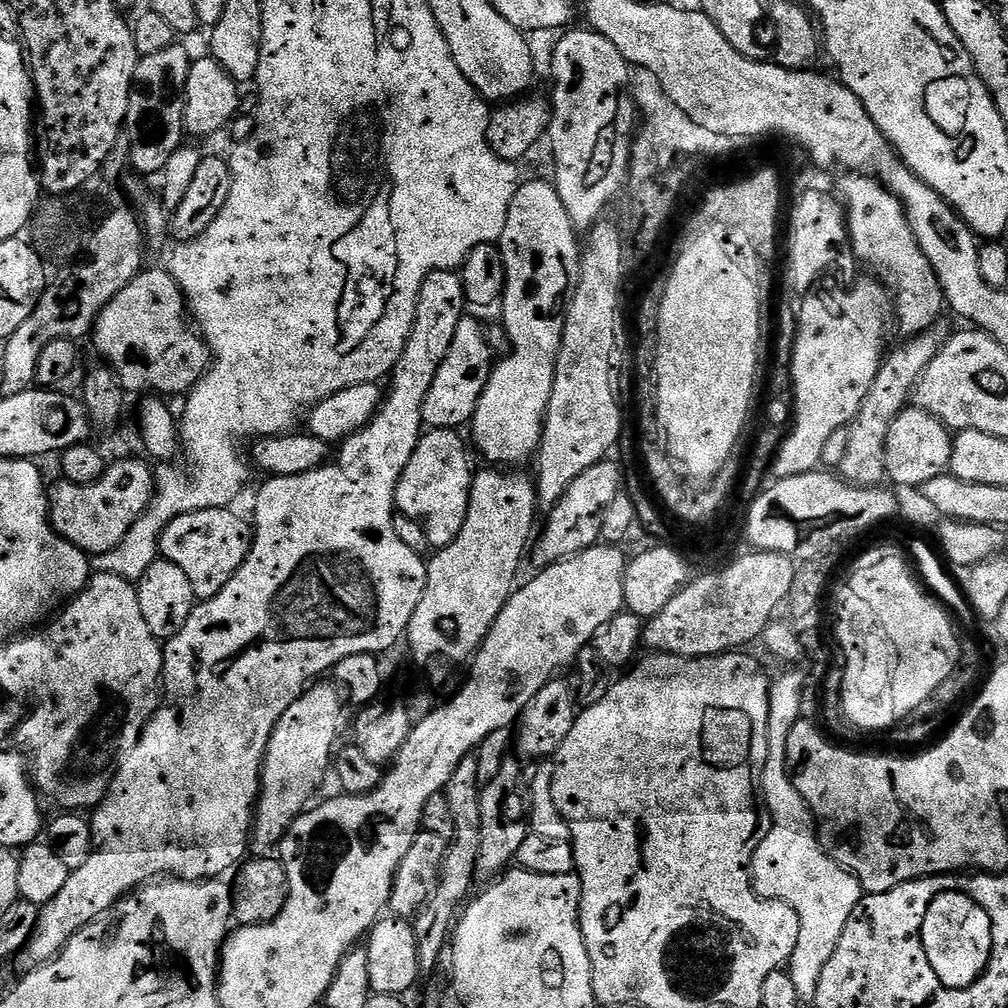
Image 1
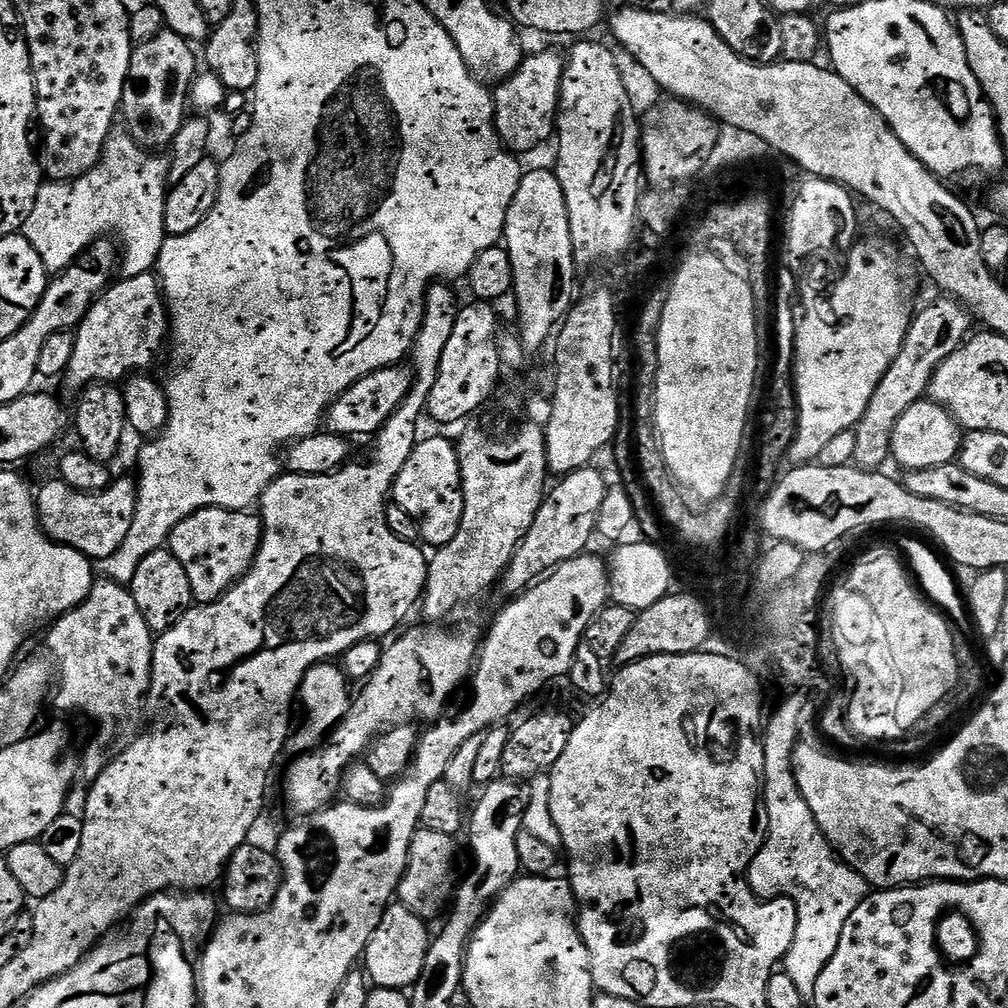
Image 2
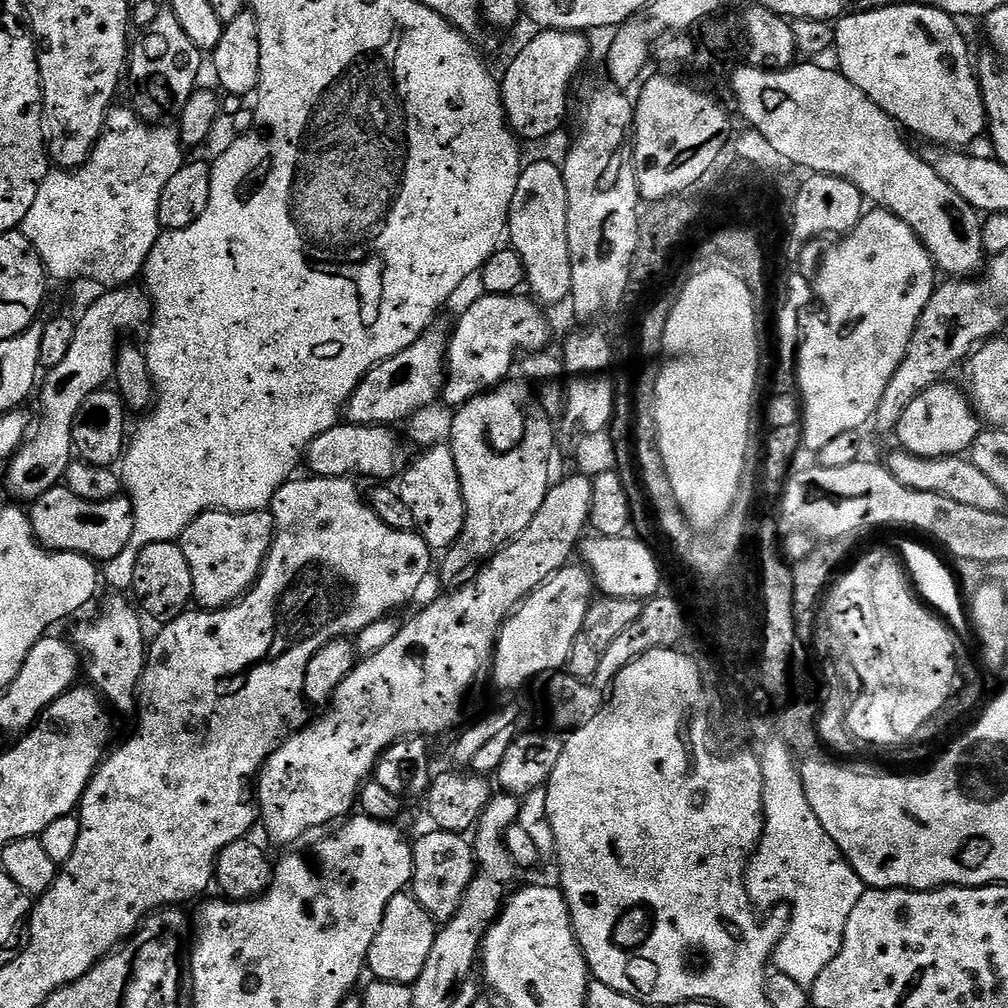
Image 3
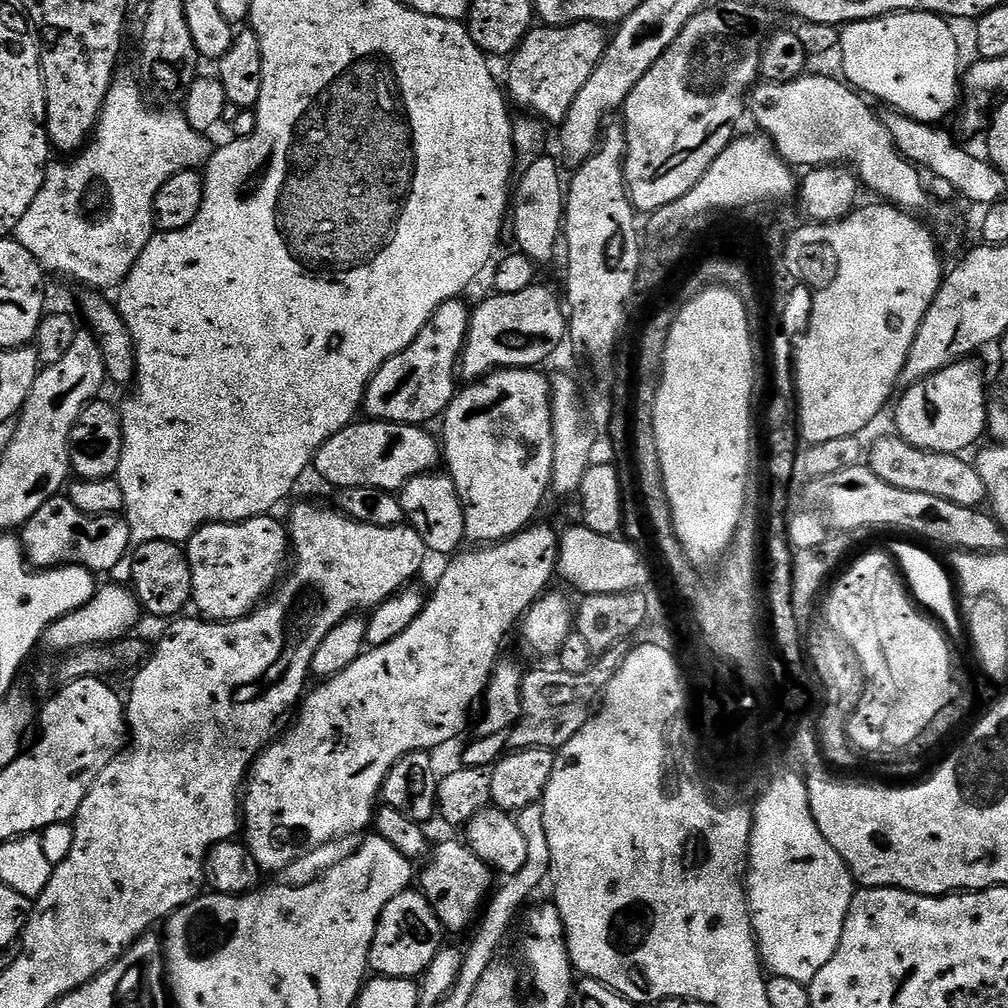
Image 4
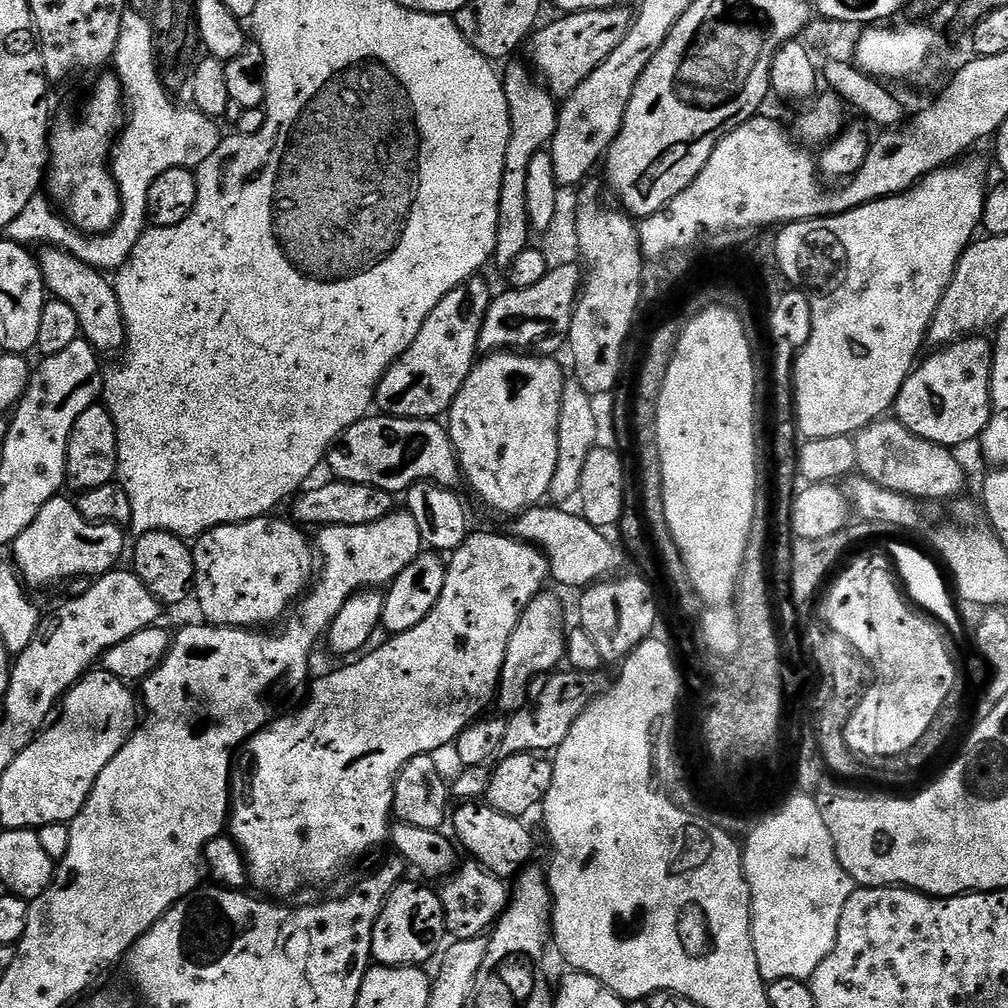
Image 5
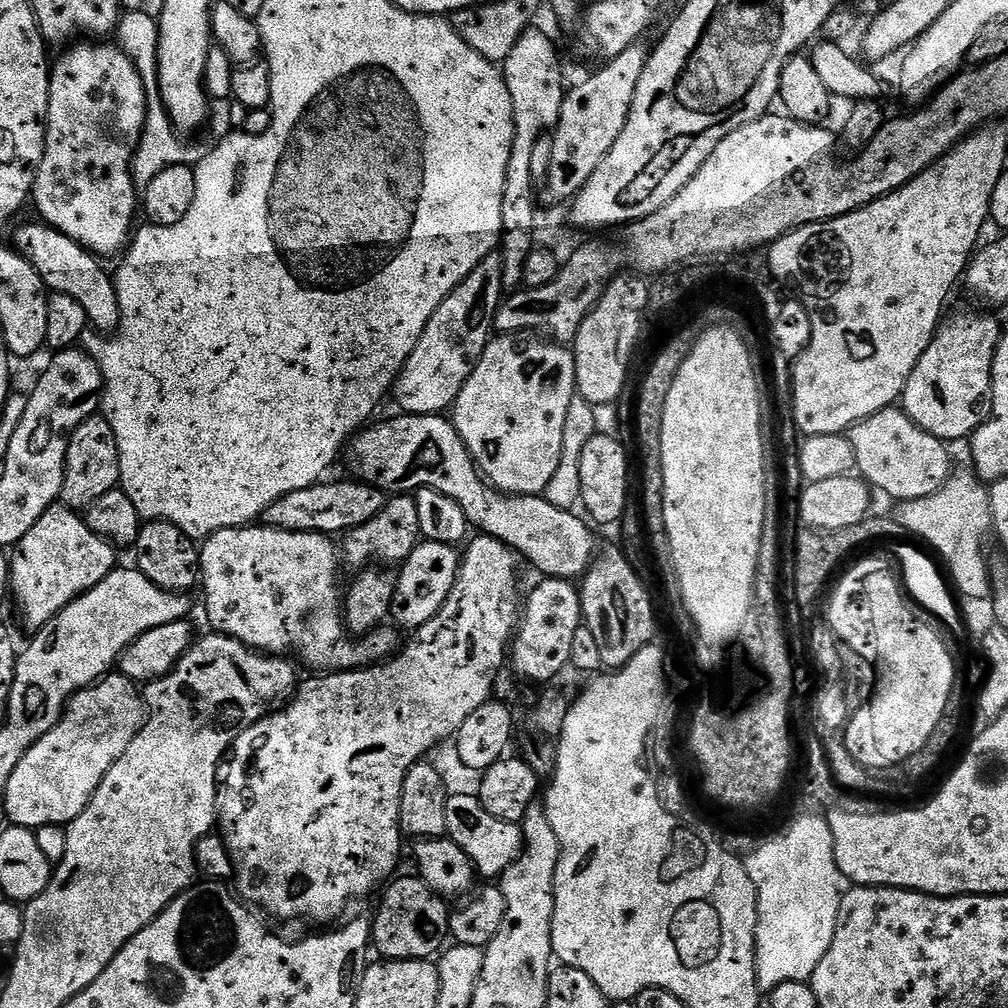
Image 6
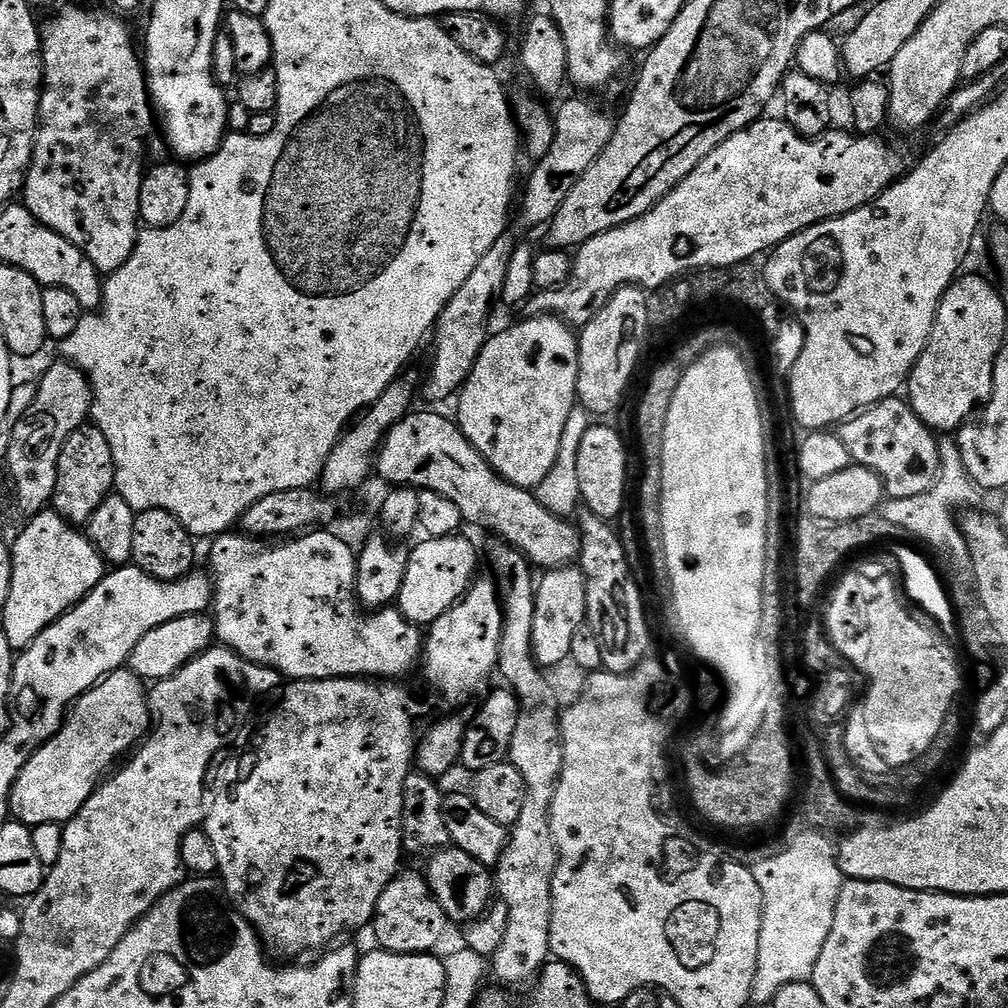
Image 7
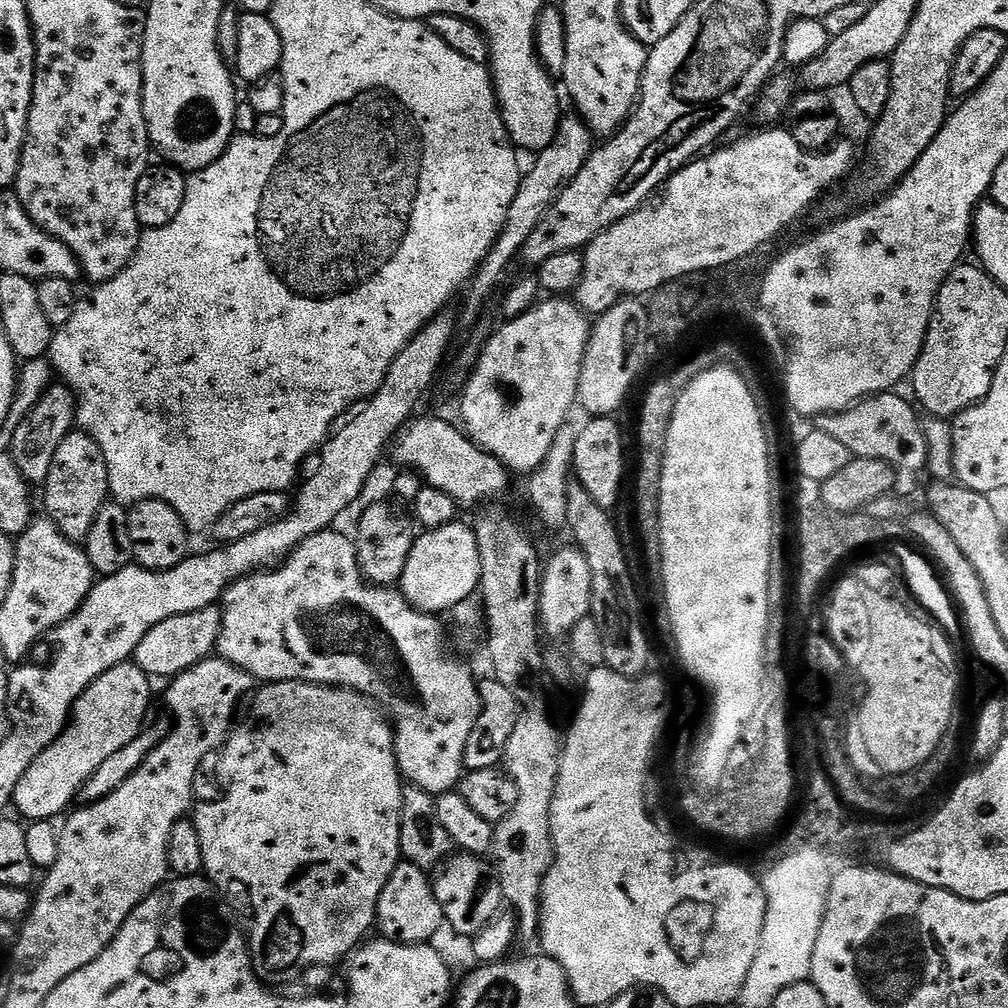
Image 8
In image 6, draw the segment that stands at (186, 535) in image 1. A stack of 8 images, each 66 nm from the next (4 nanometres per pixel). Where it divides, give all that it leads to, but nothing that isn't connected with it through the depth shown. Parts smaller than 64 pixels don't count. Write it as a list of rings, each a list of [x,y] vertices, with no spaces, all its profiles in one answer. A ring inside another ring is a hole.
[[[267,526],[227,528],[207,537],[199,545],[199,583],[202,588],[204,584],[204,612],[212,623],[211,631],[233,636],[257,652],[300,656],[301,665],[320,668],[316,670],[351,670],[387,660],[398,648],[395,627],[381,626],[359,638],[353,638],[344,627],[342,584],[340,588],[336,577],[338,548],[328,540],[323,532],[291,532]]]

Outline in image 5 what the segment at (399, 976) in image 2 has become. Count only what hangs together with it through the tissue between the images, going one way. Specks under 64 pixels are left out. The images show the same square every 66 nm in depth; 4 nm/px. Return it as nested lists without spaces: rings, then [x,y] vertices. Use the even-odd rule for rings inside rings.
[[[408,883],[397,884],[385,900],[374,922],[372,960],[377,965],[386,968],[411,968],[427,965],[427,960],[432,955],[435,957],[445,943],[444,911],[437,889],[427,883],[424,883],[425,885]]]

